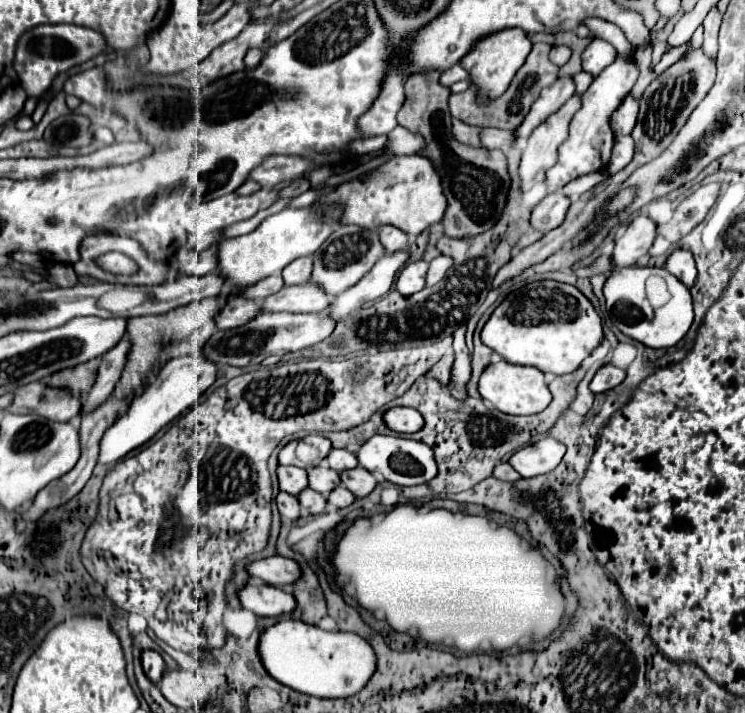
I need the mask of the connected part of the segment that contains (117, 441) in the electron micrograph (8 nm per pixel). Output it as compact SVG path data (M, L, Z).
M201 353L171 359L155 377L153 383L131 403L129 413L125 413L113 427L109 427L101 439L99 463L113 463L125 457L131 449L147 443L161 427L177 419L185 409L193 407L197 397L215 383L217 367L209 363Z

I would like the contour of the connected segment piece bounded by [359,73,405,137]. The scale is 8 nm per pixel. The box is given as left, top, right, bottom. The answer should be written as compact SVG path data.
M389 75L385 79L383 91L379 99L373 103L373 107L359 119L359 129L365 137L375 137L375 135L387 135L397 127L397 111L403 105L403 83L405 77L399 75Z

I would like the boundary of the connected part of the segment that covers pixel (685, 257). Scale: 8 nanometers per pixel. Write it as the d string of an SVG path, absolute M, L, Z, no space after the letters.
M675 249L665 263L665 269L669 269L685 287L693 287L697 269L695 269L695 259L689 249Z

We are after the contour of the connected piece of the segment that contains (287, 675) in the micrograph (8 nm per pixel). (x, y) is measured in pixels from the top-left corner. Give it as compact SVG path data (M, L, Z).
M281 619L267 627L257 645L265 671L285 687L313 697L349 697L361 691L375 671L375 655L369 643L343 631L323 631L315 625L307 625L293 619Z

